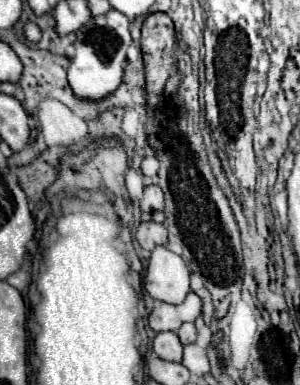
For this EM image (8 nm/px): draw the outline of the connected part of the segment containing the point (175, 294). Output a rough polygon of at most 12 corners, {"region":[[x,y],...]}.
{"region":[[156,246],[144,288],[156,300],[180,304],[190,270],[178,254]]}

